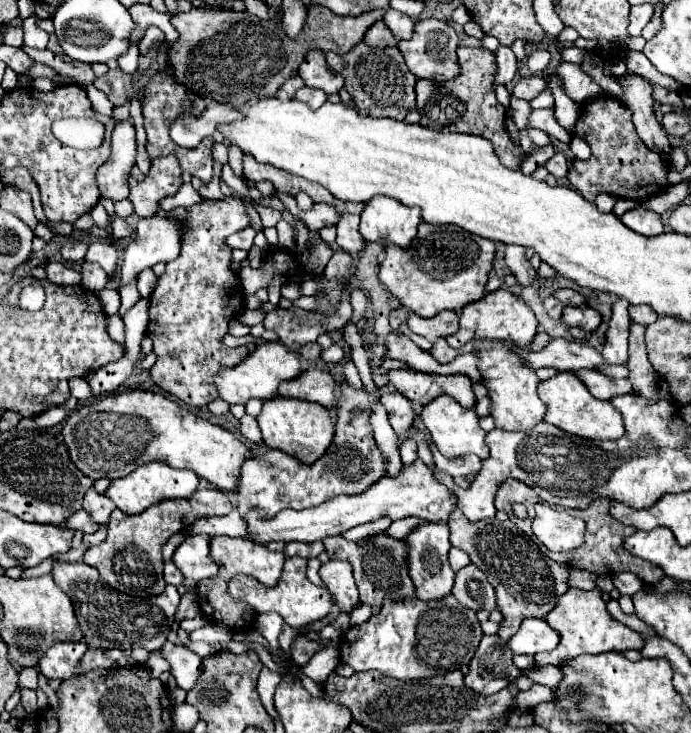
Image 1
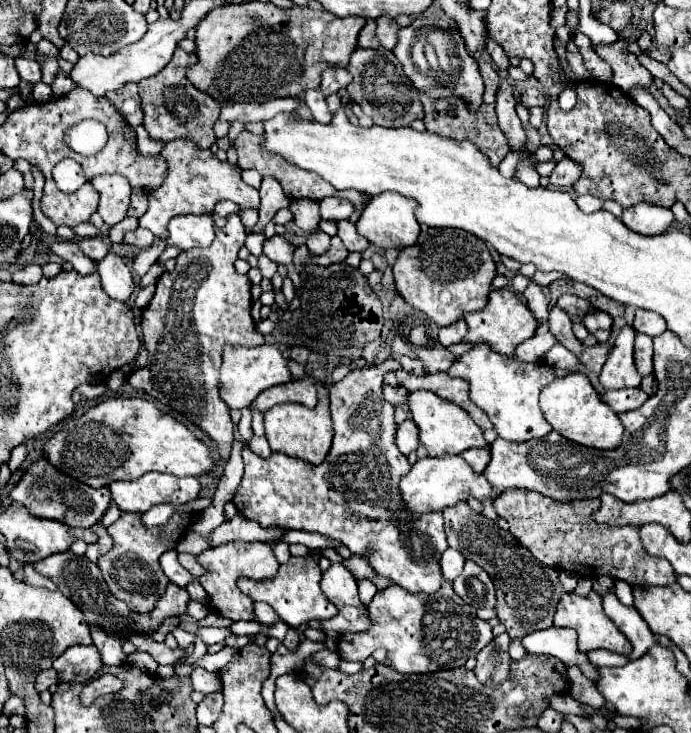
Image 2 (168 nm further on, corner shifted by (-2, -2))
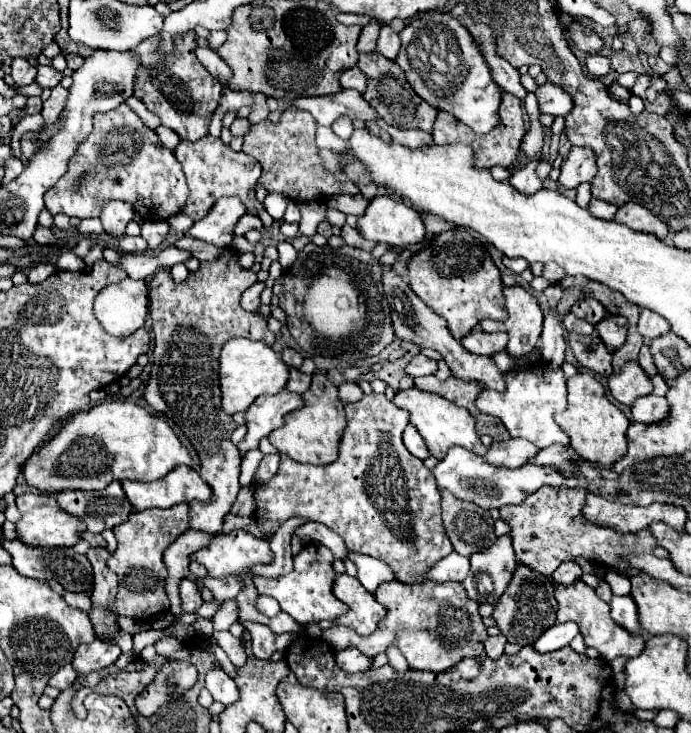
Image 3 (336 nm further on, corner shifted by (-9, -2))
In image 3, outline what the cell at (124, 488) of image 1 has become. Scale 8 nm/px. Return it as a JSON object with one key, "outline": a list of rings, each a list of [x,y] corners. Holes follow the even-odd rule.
{"outline":[[[187,465],[175,467],[163,479],[151,483],[135,483],[135,481],[121,481],[127,499],[139,511],[151,507],[171,507],[175,503],[189,503],[193,499],[207,501],[211,497],[211,487]]]}

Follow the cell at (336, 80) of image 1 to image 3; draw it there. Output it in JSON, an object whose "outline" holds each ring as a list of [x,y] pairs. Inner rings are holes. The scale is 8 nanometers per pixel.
{"outline":[[[351,67],[351,69],[343,71],[339,81],[341,81],[341,87],[343,89],[355,89],[359,93],[363,93],[365,91],[365,85],[367,85],[365,75],[363,75],[363,71],[359,71],[359,67]]]}

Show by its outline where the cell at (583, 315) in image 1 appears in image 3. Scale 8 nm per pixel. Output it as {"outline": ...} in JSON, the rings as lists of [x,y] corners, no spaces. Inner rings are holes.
{"outline":[[[607,315],[607,319],[603,319],[603,323],[597,325],[599,337],[603,339],[603,343],[607,343],[607,347],[611,351],[615,351],[621,345],[625,345],[627,329],[629,329],[629,323],[621,315]]]}

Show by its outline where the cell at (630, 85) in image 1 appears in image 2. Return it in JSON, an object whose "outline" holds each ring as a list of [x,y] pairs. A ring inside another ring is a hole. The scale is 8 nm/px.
{"outline":[[[634,37],[620,39],[612,45],[598,45],[598,47],[594,47],[594,51],[612,67],[612,73],[614,73],[612,83],[618,89],[622,89],[624,93],[630,93],[636,85],[640,85],[650,91],[654,77],[650,75],[650,71],[646,67],[640,65],[636,55],[628,51],[628,45],[632,41],[634,41]]]}

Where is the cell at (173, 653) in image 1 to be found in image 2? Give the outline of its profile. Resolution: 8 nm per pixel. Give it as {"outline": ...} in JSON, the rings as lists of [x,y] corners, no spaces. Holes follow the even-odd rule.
{"outline":[[[196,667],[192,673],[190,673],[190,681],[192,681],[192,689],[194,691],[200,691],[200,693],[214,693],[220,689],[220,677],[206,671],[204,667]]]}

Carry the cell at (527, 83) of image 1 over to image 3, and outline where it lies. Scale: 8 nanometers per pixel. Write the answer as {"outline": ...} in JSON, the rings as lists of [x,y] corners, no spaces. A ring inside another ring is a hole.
{"outline":[[[545,83],[535,91],[537,99],[539,99],[539,107],[541,113],[551,113],[551,115],[561,115],[565,117],[567,111],[573,109],[573,99],[559,89],[559,85],[555,83]]]}

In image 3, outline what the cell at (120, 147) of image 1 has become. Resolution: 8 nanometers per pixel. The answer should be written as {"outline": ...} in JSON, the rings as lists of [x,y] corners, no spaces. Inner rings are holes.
{"outline":[[[111,201],[105,205],[103,213],[101,213],[101,223],[103,223],[103,231],[111,237],[123,237],[125,235],[125,227],[127,223],[133,219],[135,211],[129,203],[123,201]]]}

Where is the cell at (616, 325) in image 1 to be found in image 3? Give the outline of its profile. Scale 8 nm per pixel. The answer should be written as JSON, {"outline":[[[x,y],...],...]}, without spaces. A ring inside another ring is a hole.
{"outline":[[[631,361],[617,375],[613,375],[609,379],[609,391],[617,403],[631,407],[635,399],[639,399],[643,395],[651,395],[653,385],[651,385],[647,373],[639,367],[639,363]]]}

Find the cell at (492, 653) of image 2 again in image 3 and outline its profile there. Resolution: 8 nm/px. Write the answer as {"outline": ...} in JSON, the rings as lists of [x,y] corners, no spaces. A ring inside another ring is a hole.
{"outline":[[[497,635],[497,637],[489,637],[485,641],[485,653],[487,657],[491,659],[499,659],[503,655],[503,647],[505,647],[507,639],[503,639],[503,635]]]}

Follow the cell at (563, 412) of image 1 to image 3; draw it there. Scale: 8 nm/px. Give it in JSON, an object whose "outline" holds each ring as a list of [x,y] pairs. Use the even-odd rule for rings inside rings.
{"outline":[[[577,373],[575,377],[567,379],[567,393],[567,409],[563,413],[557,413],[555,421],[569,435],[571,447],[581,459],[591,461],[599,467],[617,463],[627,453],[625,431],[629,427],[629,419],[625,417],[625,413],[607,399],[605,387],[595,379],[593,373]]]}

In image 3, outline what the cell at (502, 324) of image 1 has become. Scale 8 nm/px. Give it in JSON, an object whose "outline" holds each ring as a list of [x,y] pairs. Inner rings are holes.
{"outline":[[[519,285],[505,287],[503,295],[505,295],[509,319],[507,321],[485,319],[481,323],[481,329],[485,333],[505,331],[509,335],[507,351],[513,357],[529,355],[539,343],[539,335],[543,327],[543,311],[539,307],[539,301]]]}

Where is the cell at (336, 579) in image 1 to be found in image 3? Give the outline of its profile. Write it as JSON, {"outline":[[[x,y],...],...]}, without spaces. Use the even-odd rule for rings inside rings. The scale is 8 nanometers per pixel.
{"outline":[[[337,575],[333,593],[339,601],[349,605],[349,613],[337,619],[337,625],[345,625],[359,635],[371,635],[379,621],[387,615],[387,609],[375,601],[375,597],[361,587],[357,577]]]}

